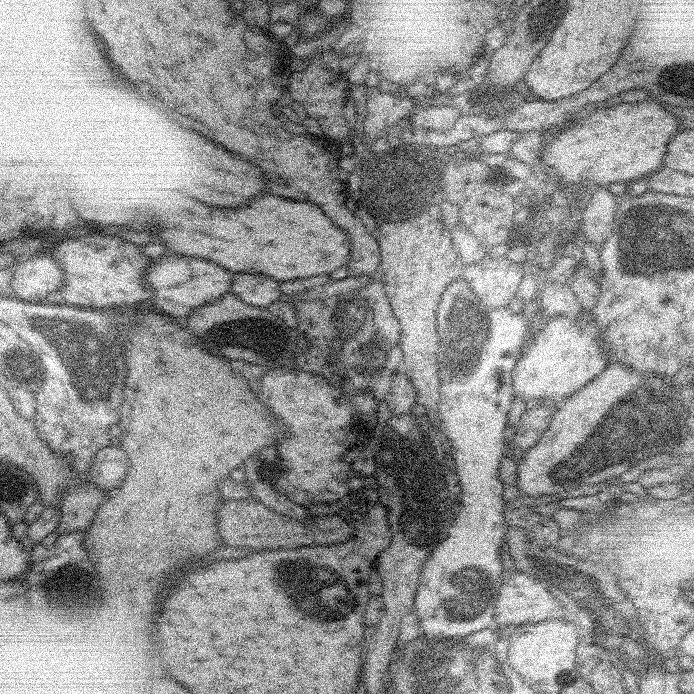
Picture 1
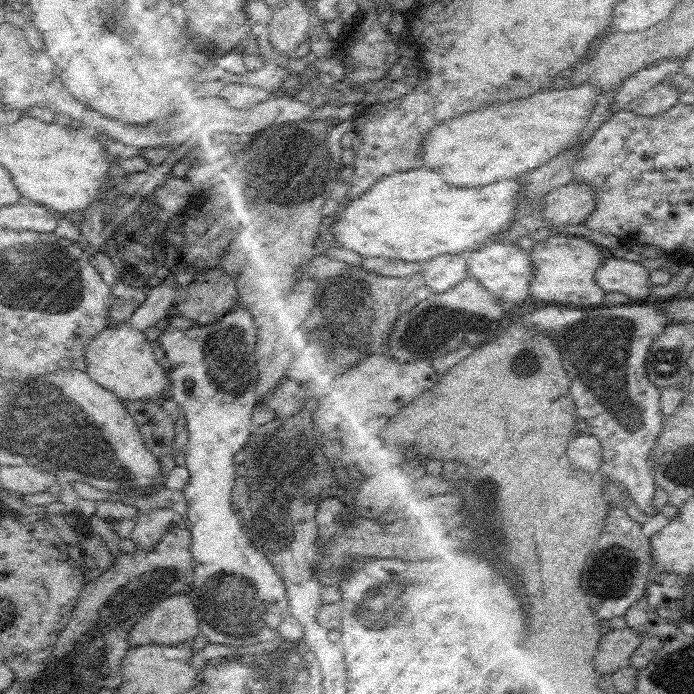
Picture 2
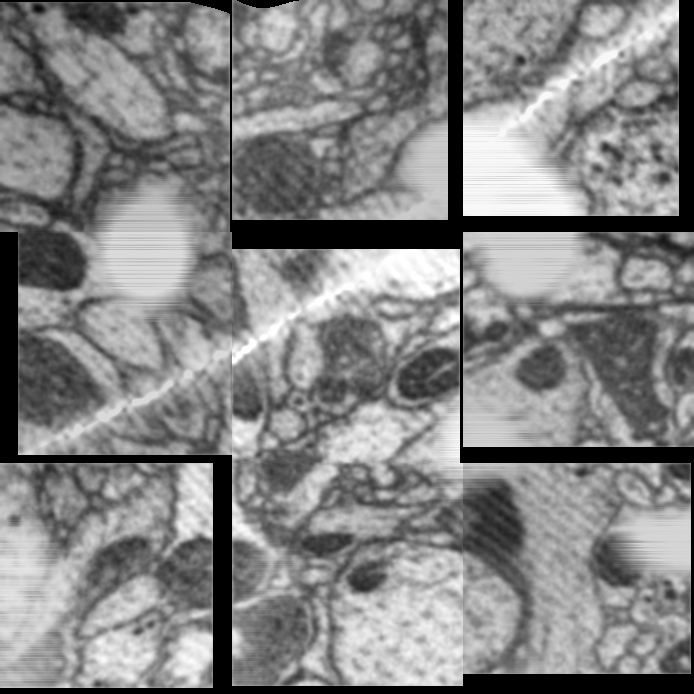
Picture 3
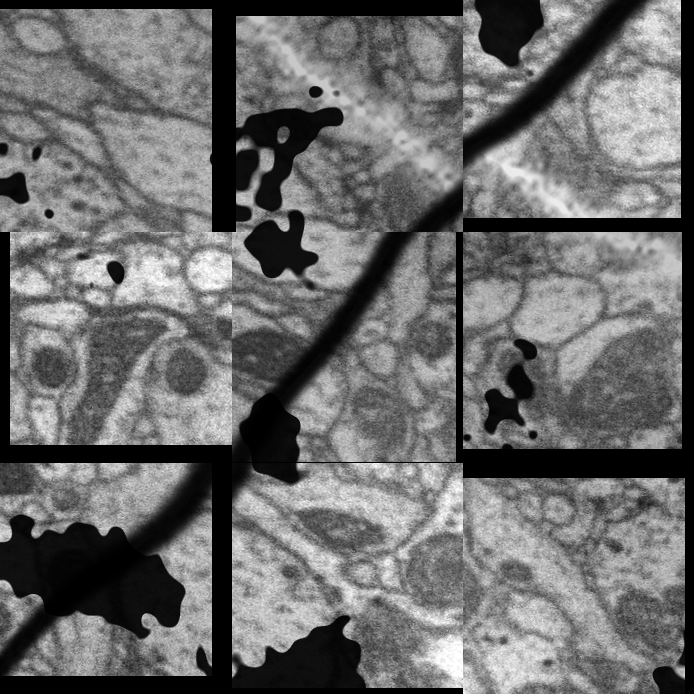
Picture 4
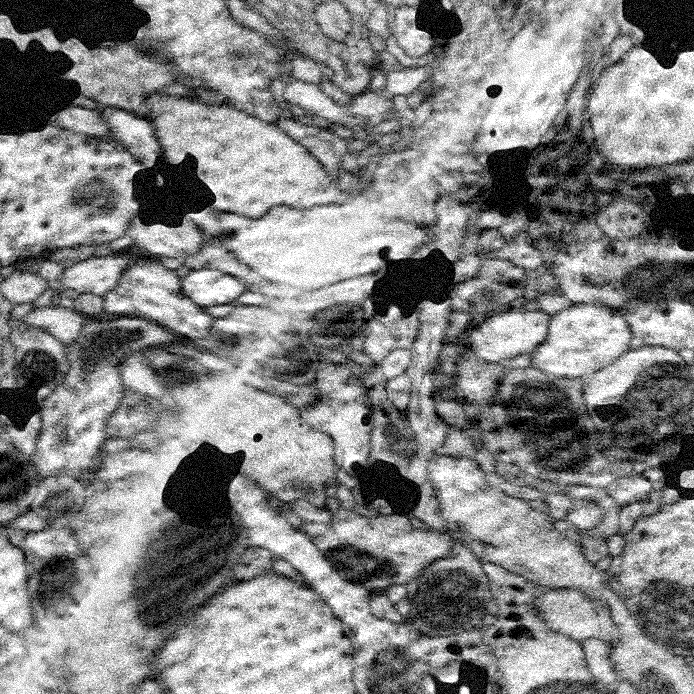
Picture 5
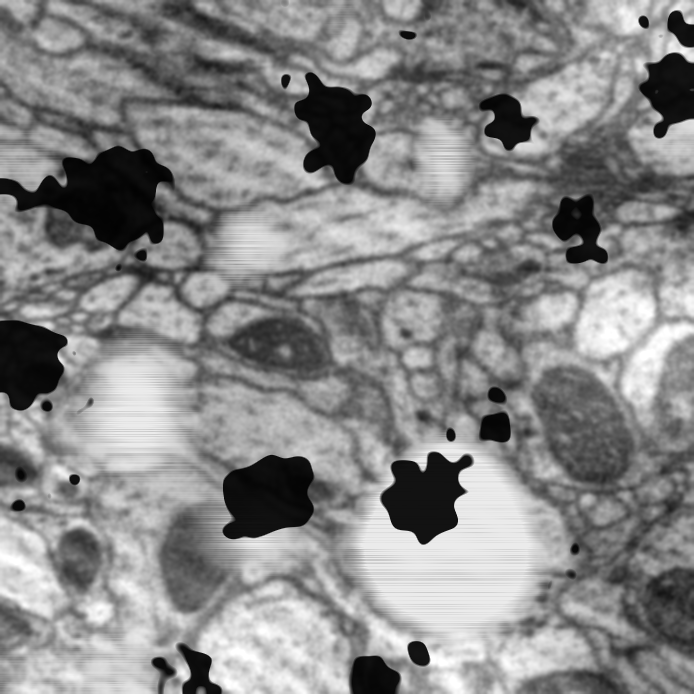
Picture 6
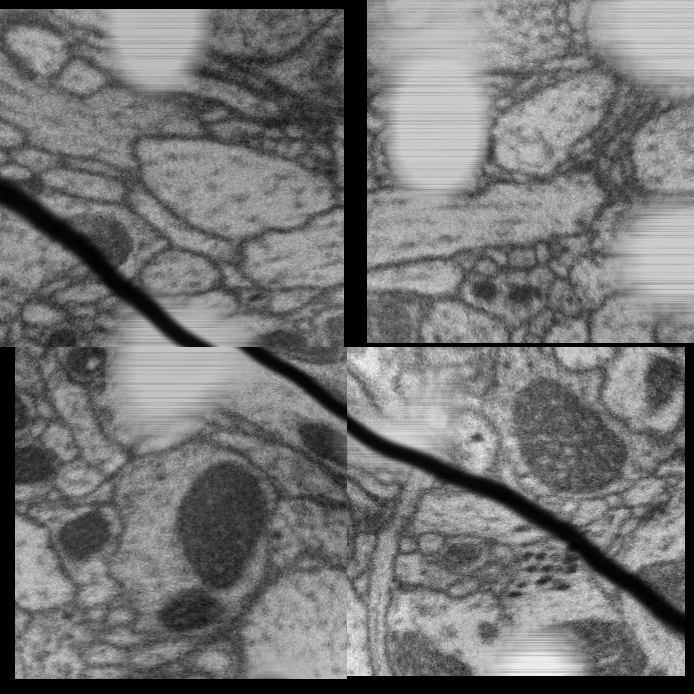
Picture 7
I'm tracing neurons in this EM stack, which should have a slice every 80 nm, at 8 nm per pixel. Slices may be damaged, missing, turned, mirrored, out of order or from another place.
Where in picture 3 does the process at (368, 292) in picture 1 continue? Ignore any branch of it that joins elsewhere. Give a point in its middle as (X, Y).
(306, 365)

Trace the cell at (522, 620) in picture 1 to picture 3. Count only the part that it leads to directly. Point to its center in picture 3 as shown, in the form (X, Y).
(136, 597)

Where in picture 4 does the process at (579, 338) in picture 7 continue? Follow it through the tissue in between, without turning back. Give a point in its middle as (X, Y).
(438, 344)

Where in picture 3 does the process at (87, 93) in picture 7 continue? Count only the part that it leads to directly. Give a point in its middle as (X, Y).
(594, 21)

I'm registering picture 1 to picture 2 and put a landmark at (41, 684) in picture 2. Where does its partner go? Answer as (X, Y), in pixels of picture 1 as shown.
(656, 650)

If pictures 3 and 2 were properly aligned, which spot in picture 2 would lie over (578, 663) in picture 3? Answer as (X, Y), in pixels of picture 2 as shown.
(570, 680)

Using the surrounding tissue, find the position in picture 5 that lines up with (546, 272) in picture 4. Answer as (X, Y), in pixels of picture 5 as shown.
(564, 311)

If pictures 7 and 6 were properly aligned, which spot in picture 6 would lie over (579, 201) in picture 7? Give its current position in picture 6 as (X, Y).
(584, 184)

